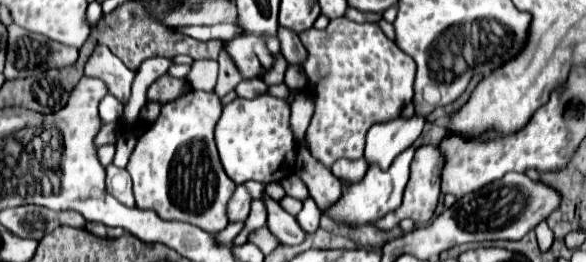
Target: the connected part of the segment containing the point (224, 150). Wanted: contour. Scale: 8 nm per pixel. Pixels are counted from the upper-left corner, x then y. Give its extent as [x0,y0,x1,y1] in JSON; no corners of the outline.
[215,95,297,185]

